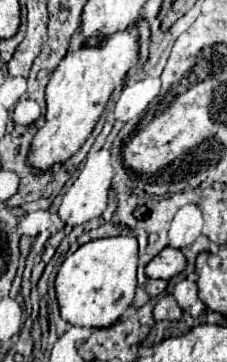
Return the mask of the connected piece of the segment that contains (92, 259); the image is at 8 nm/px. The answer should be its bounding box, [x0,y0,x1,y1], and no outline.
[55,235,137,329]

